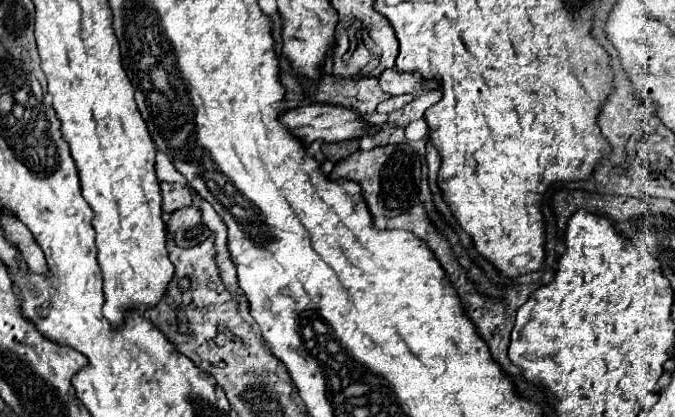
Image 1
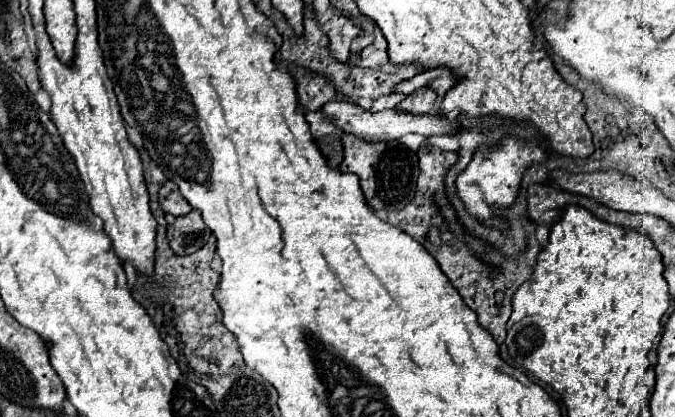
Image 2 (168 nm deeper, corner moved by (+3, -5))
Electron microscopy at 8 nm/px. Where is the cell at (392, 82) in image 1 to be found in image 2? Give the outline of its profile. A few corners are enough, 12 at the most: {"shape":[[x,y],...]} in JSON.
{"shape":[[448,67],[418,73],[402,81],[394,91],[410,95],[422,85],[430,85],[438,97],[456,83]]}

